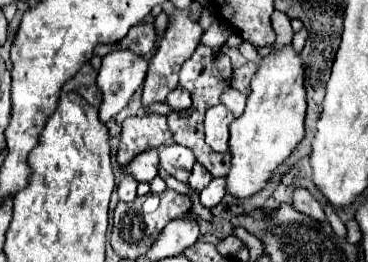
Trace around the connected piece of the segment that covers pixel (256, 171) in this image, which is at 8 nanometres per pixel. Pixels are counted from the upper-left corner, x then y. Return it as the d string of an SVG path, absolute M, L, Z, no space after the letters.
M289 47L273 51L259 61L257 73L251 79L251 95L241 117L229 125L229 151L231 169L227 173L225 191L235 199L247 199L263 191L279 165L293 153L297 143L305 137L305 87L303 87L303 63L299 55Z

